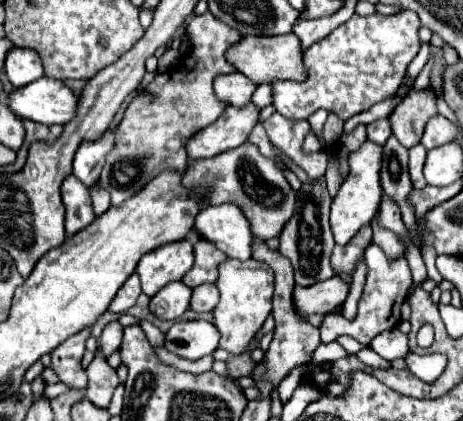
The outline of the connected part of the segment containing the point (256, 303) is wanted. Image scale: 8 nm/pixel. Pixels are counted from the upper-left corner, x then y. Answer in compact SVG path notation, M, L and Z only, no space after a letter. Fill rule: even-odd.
M226 260L220 268L220 278L216 282L220 290L220 302L214 308L214 326L220 332L220 348L230 354L244 354L262 328L264 320L272 312L272 292L274 292L274 272L256 260Z

